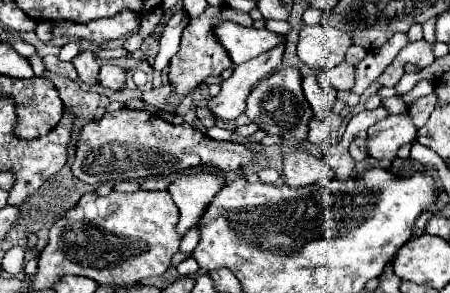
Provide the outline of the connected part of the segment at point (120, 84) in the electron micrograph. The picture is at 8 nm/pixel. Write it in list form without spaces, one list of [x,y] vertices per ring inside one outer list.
[[[103,63],[101,65],[101,73],[99,73],[99,83],[105,89],[113,89],[113,91],[123,91],[125,89],[125,69],[115,67],[111,63]]]

